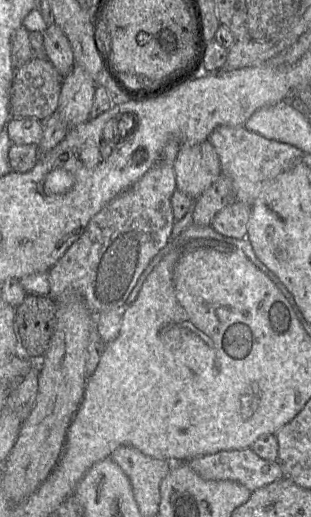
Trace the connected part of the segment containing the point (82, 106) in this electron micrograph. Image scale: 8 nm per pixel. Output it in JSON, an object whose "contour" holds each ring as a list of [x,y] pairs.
{"contour":[[[79,66],[62,78],[57,112],[70,127],[88,121],[94,99],[96,83]]]}

